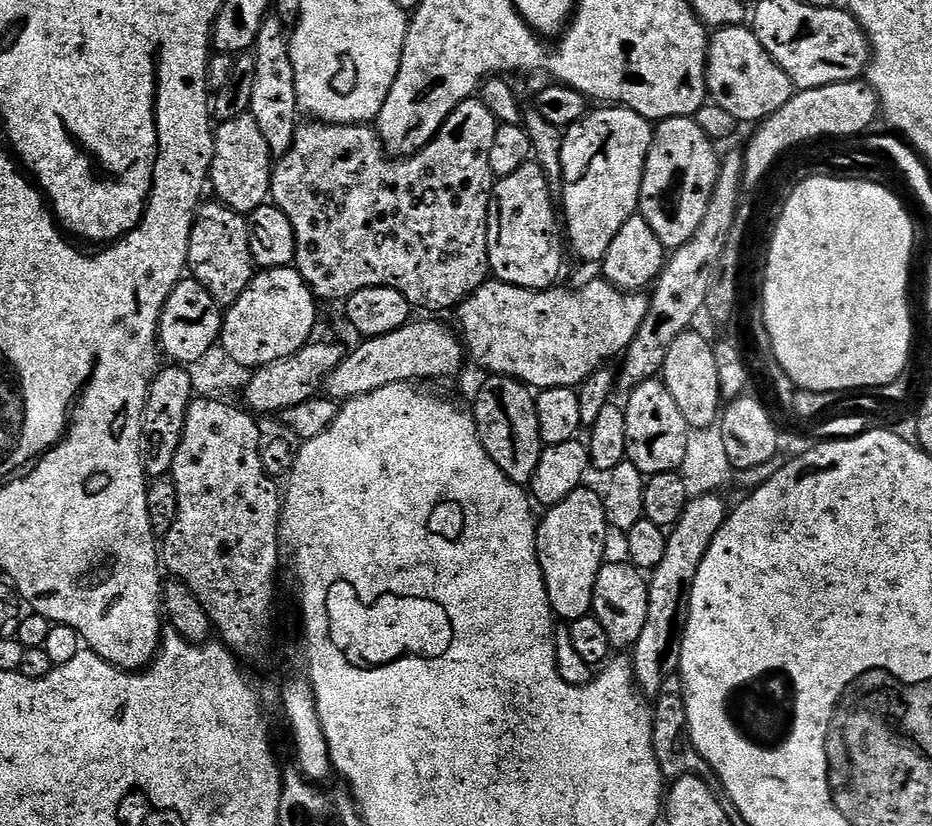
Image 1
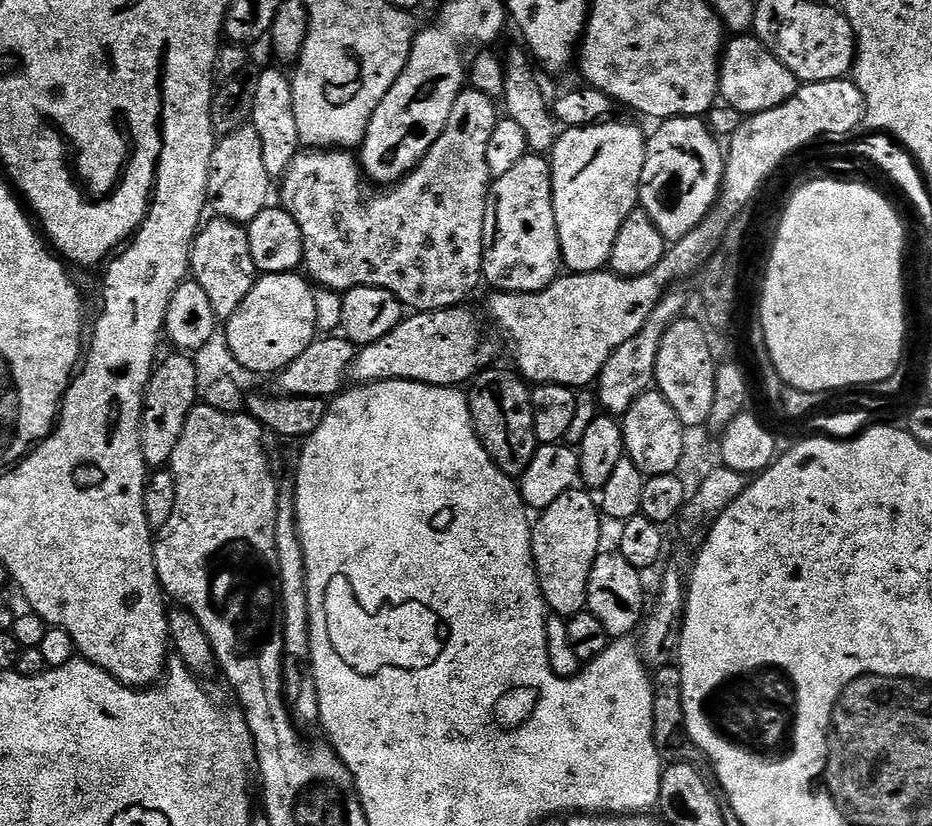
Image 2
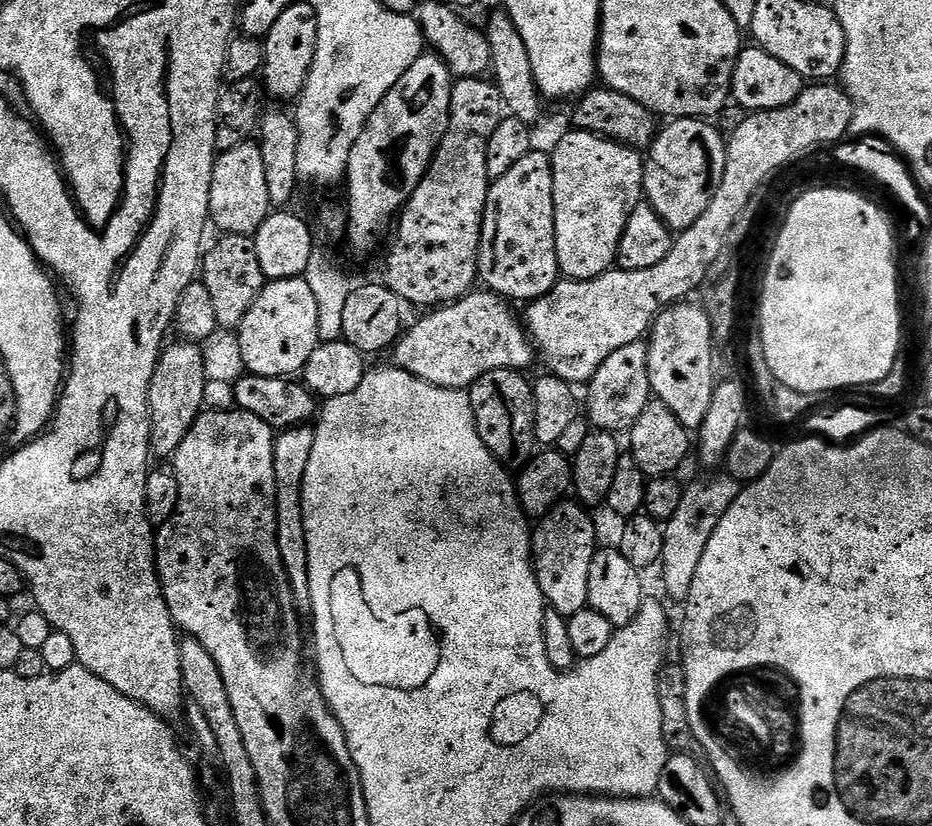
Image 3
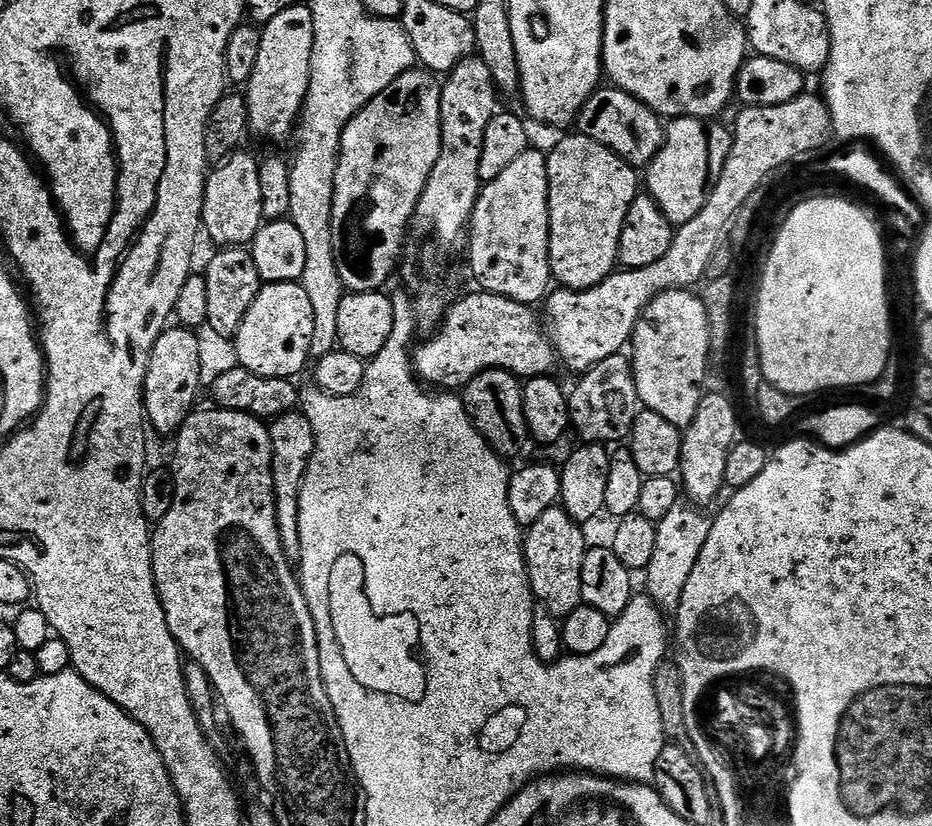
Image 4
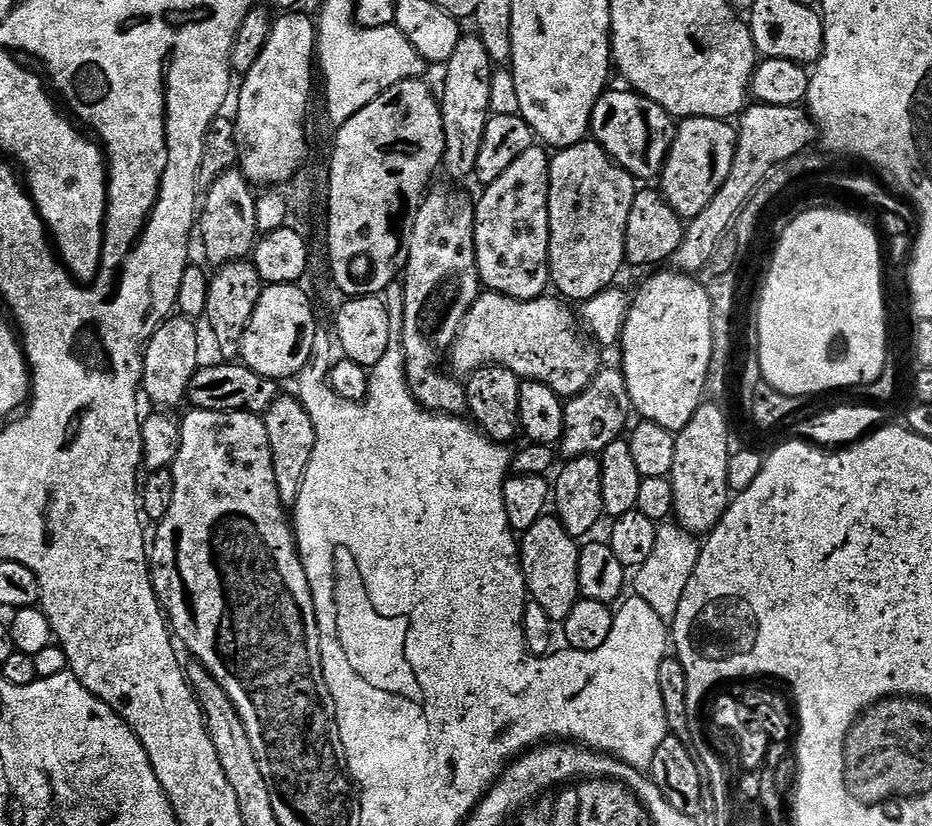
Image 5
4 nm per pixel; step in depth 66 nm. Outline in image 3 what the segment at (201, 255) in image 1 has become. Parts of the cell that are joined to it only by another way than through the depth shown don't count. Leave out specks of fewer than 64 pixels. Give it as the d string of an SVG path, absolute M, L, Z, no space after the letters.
M229 236L219 237L221 240L202 256L202 282L214 301L214 318L217 329L239 329L246 318L250 306L258 298L266 283L262 274L262 266L258 266L258 254L253 237Z

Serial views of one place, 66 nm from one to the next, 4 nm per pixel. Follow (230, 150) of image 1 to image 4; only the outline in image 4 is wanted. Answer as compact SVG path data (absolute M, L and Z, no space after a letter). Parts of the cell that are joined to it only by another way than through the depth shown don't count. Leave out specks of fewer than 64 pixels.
M247 150L235 154L223 164L213 167L204 187L203 231L220 248L242 248L251 245L266 217L262 206L260 160Z

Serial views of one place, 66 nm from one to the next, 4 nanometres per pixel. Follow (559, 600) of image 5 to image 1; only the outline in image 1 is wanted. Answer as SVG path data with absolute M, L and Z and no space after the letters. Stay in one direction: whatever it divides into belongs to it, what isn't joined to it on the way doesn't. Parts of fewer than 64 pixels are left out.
M581 486L562 498L553 508L547 509L542 519L536 526L536 553L538 562L542 566L542 574L546 582L546 594L548 595L548 604L552 607L553 613L560 616L561 621L571 622L589 615L592 611L592 599L594 598L594 582L600 573L600 567L606 562L604 556L604 547L608 544L608 532L610 525L606 518L604 509L604 497L599 491L596 492L589 486Z

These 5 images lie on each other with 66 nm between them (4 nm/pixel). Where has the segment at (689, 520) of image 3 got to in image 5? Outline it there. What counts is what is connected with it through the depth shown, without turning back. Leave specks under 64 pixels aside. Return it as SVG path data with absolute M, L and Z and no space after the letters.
M665 521L657 527L654 549L650 558L633 573L633 593L649 603L654 612L667 624L677 616L678 605L687 583L690 582L690 575L697 566L701 547L701 541L693 533L685 531L679 523Z

